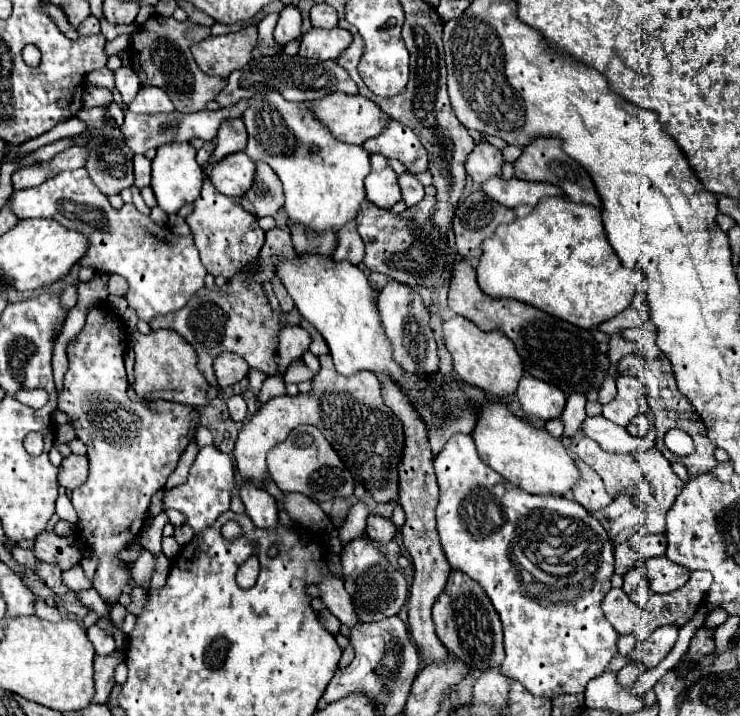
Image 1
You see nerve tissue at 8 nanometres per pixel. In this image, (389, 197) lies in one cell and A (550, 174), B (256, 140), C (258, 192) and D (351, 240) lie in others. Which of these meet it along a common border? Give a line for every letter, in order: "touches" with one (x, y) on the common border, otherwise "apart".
A: apart
B: touches (366, 176)
C: apart
D: apart

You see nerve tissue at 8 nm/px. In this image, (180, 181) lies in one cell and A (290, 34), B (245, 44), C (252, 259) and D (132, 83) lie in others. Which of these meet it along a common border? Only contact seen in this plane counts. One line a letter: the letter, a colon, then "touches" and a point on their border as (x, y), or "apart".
A: apart
B: apart
C: touches (200, 191)
D: apart

